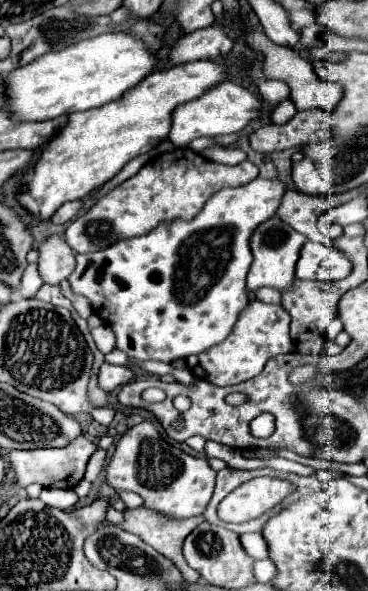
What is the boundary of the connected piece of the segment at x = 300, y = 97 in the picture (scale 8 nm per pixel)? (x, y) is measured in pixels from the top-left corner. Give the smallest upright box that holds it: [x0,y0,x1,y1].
[246,28,342,112]

